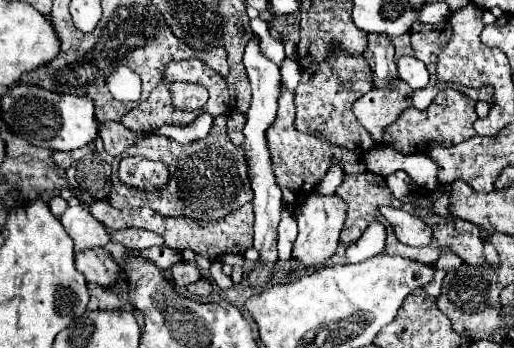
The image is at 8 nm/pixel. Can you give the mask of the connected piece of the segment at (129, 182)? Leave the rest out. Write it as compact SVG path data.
M125 157L119 163L119 179L125 187L137 191L161 191L169 183L165 163L149 161L145 157Z

